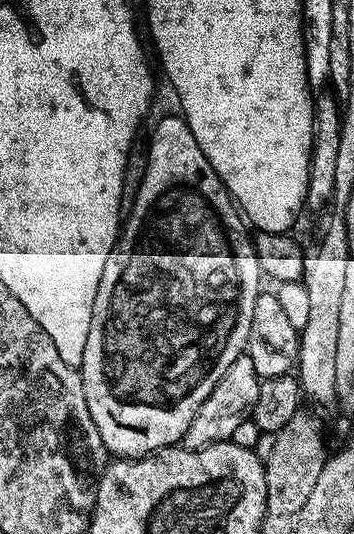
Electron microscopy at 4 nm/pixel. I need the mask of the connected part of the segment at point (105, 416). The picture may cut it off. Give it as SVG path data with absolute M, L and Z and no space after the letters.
M175 116L162 118L157 123L156 130L152 135L150 134L148 170L142 179L133 210L123 222L120 235L116 239L116 246L112 248L106 259L106 267L102 267L98 295L94 295L90 335L86 335L86 351L82 351L82 363L78 370L82 387L86 391L86 407L90 407L90 419L94 419L94 427L98 427L98 435L102 435L104 448L116 459L147 457L149 453L156 453L159 449L167 449L183 442L186 431L190 427L190 419L194 419L206 395L214 391L214 383L218 383L218 379L226 375L226 367L230 367L230 363L234 363L234 359L241 357L247 350L256 296L262 291L260 286L262 270L260 260L256 258L256 246L250 233L248 237L249 226L236 202L229 195L228 188L220 182L214 167L210 167L206 155L202 155L202 147L198 147L198 139L194 139L183 116Z

